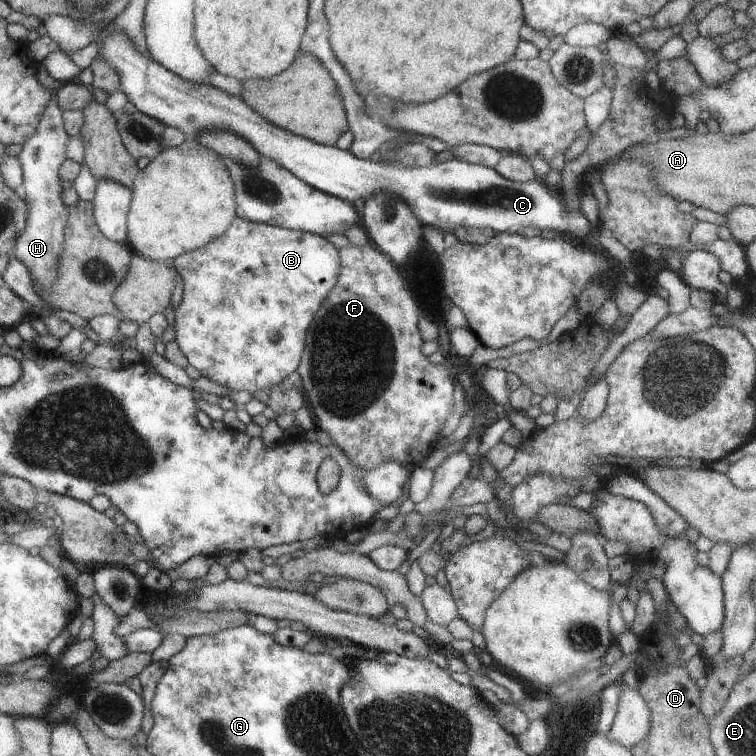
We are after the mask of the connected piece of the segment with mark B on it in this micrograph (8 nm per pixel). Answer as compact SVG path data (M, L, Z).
M235 217L221 236L211 239L207 244L199 248L178 254L173 259L172 266L181 277L181 282L183 282L181 303L174 310L174 341L178 344L187 364L191 365L201 377L223 385L231 391L247 390L252 394L255 390L261 388L270 389L273 385L280 384L285 376L291 374L297 368L307 327L315 311L321 306L323 299L328 295L329 290L333 288L338 279L340 260L337 249L325 237Z

